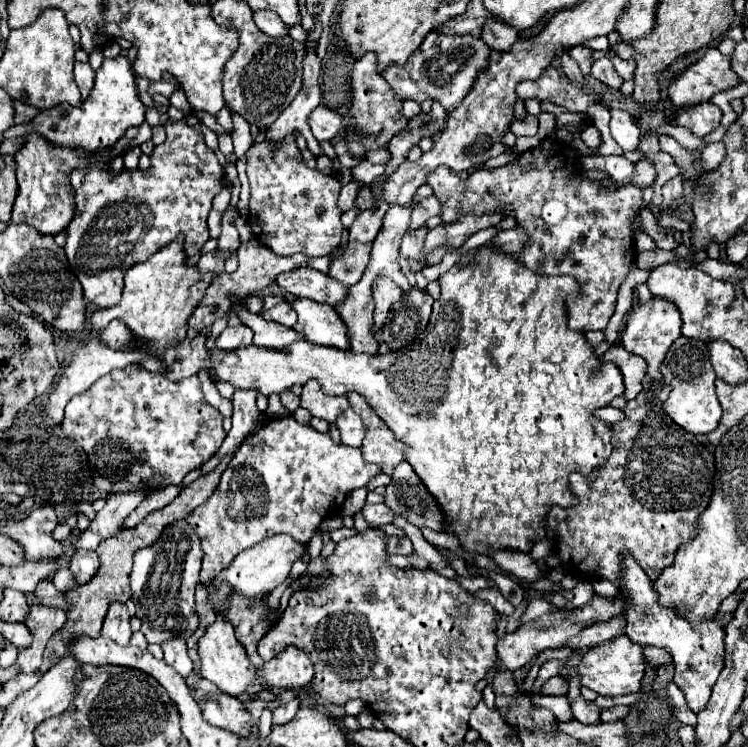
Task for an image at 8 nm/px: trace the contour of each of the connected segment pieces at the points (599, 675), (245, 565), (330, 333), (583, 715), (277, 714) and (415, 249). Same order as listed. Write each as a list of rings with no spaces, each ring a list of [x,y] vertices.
[[[619,636],[611,642],[603,642],[591,650],[587,650],[579,662],[579,676],[581,684],[597,692],[599,696],[623,696],[635,694],[641,688],[641,678],[645,672],[645,658],[643,646],[633,644],[627,636]]]
[[[275,536],[259,542],[259,546],[253,546],[245,552],[241,552],[229,570],[223,572],[223,578],[231,584],[231,588],[247,598],[255,598],[261,594],[273,592],[291,572],[291,566],[295,560],[299,560],[305,552],[305,544],[293,540],[291,536]]]
[[[299,298],[291,306],[299,316],[295,330],[299,330],[307,342],[349,350],[347,326],[333,306],[311,302],[307,298]]]
[[[577,696],[575,700],[571,700],[571,710],[573,710],[573,716],[583,724],[597,724],[599,722],[601,710],[597,708],[595,702],[587,702],[583,696]]]
[[[291,700],[287,704],[281,704],[277,710],[273,710],[273,724],[287,724],[291,722],[291,718],[295,716],[295,712],[299,710],[299,700]]]
[[[425,226],[415,230],[415,232],[406,232],[401,242],[401,254],[405,258],[415,258],[421,260],[421,256],[425,256],[425,236],[427,236],[429,228]]]

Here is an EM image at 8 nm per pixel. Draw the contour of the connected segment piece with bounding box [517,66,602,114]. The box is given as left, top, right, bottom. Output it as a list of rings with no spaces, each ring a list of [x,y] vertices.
[[[553,66],[545,68],[543,74],[533,82],[529,80],[519,82],[517,96],[521,100],[527,100],[527,98],[551,100],[553,104],[559,104],[569,112],[582,114],[586,114],[589,106],[602,104],[597,94],[587,92],[587,88],[571,84],[571,80],[567,80],[567,76]]]

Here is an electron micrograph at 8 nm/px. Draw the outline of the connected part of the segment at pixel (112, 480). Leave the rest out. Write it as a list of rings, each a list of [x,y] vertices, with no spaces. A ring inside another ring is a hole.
[[[127,366],[113,370],[111,374],[99,378],[99,382],[95,382],[83,394],[71,398],[71,402],[65,406],[65,418],[61,426],[63,436],[87,452],[95,486],[111,494],[111,490],[131,490],[141,482],[151,486],[181,484],[187,472],[205,464],[219,450],[223,438],[227,436],[221,424],[223,416],[219,410],[205,402],[199,378],[171,382],[163,374],[151,374],[143,366]],[[137,454],[145,454],[147,462],[139,464]]]

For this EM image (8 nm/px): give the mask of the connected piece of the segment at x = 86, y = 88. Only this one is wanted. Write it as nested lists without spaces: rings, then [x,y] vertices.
[[[75,62],[75,82],[81,90],[81,100],[85,100],[89,96],[91,88],[93,88],[93,76],[95,76],[95,72],[91,70],[89,62],[85,62],[85,64]]]

